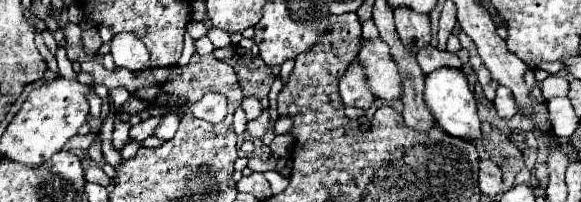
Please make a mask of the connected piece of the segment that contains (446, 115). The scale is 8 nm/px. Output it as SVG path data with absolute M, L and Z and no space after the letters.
M444 66L444 68L428 74L424 86L426 86L424 88L424 100L430 106L430 110L436 118L436 124L440 128L444 128L444 132L448 132L450 136L456 136L456 138L464 138L466 142L482 138L480 118L476 114L476 100L468 88L466 78L460 74L460 70Z

